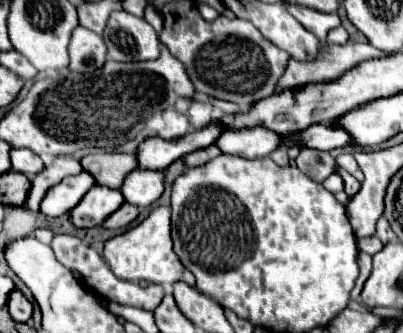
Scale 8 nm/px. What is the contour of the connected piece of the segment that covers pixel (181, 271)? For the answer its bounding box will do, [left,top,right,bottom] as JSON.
[103,207,195,285]

